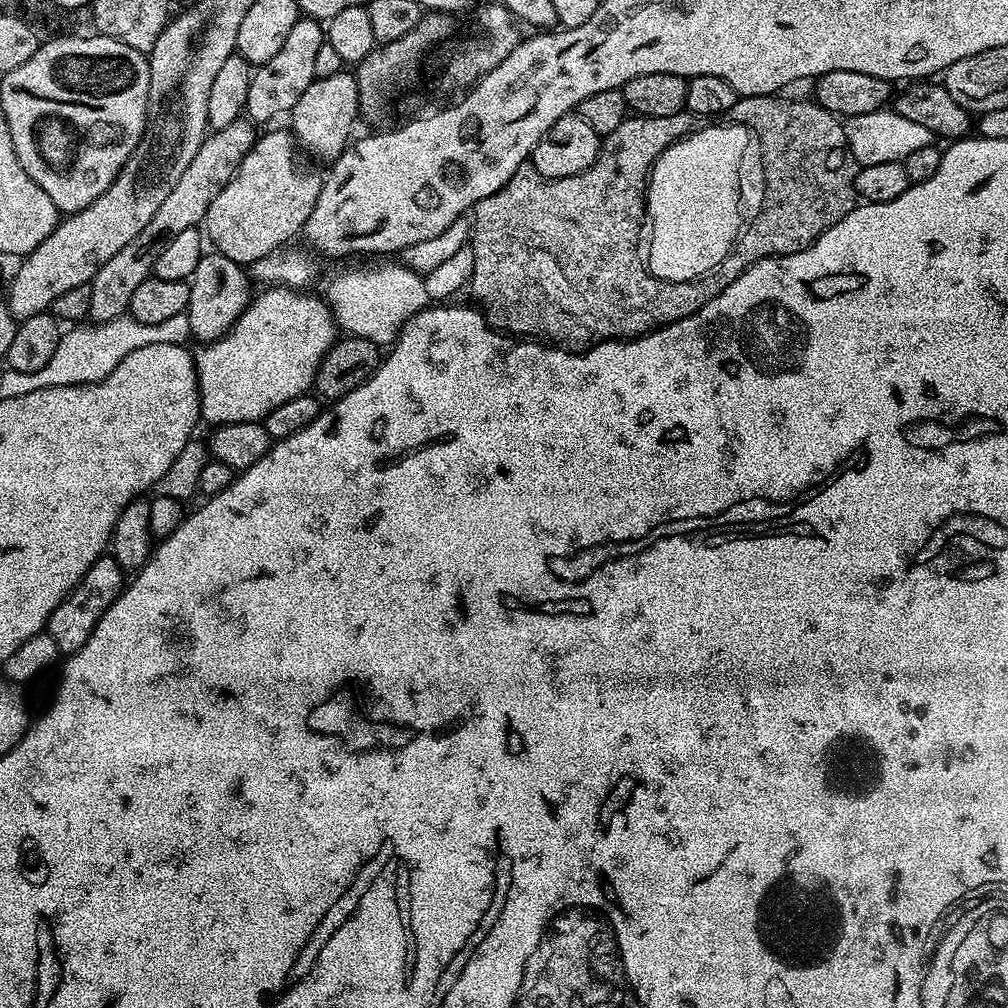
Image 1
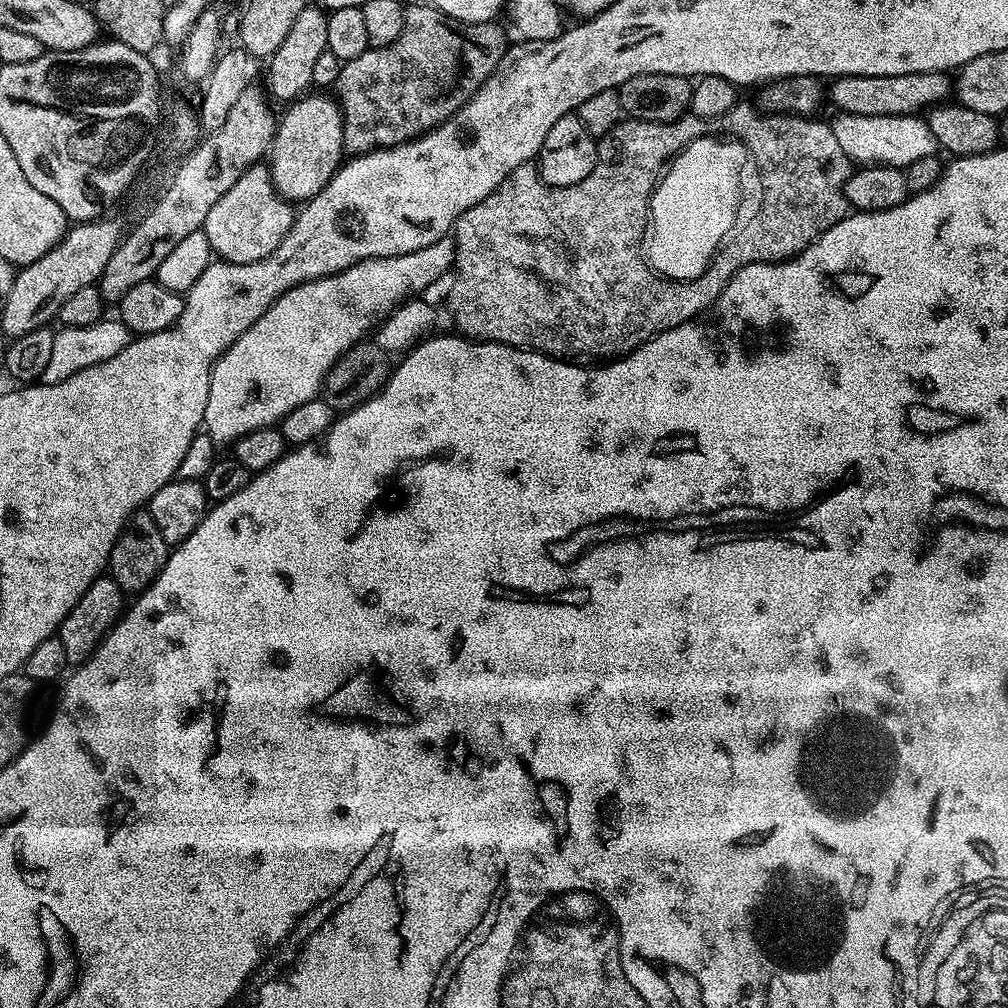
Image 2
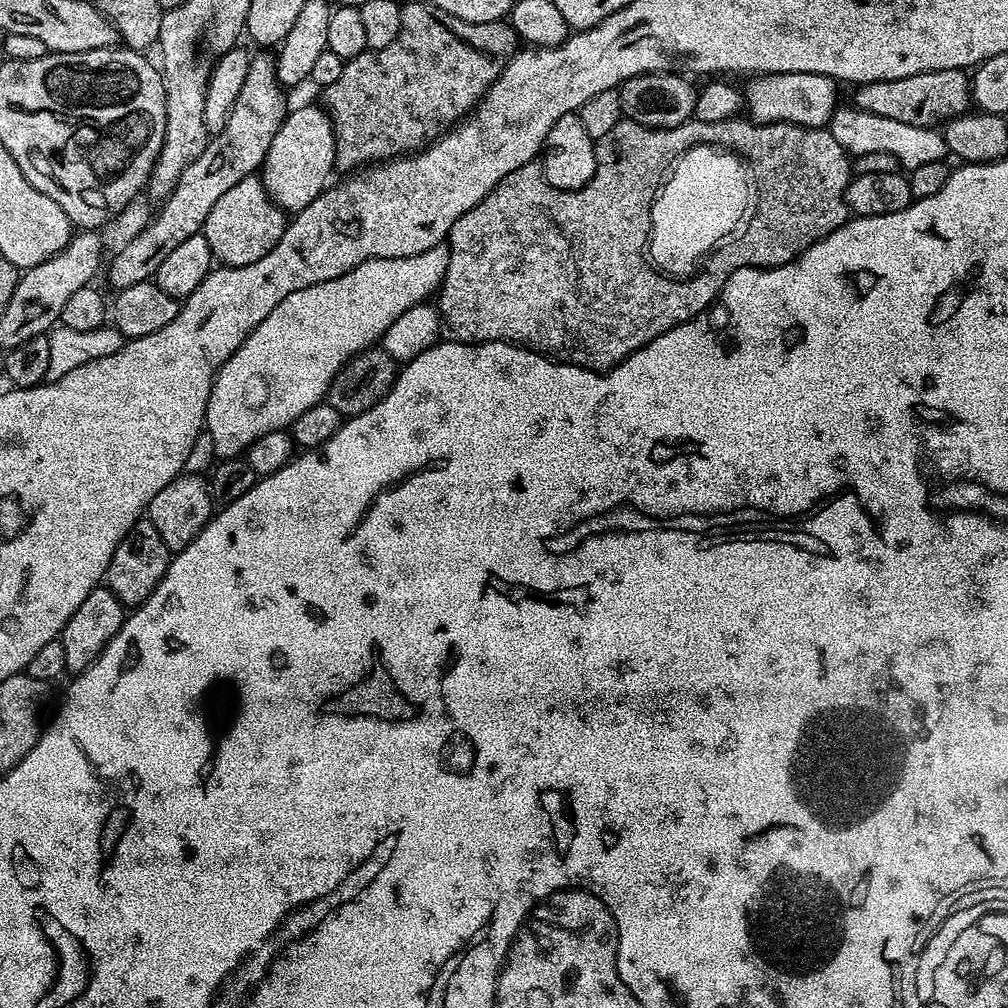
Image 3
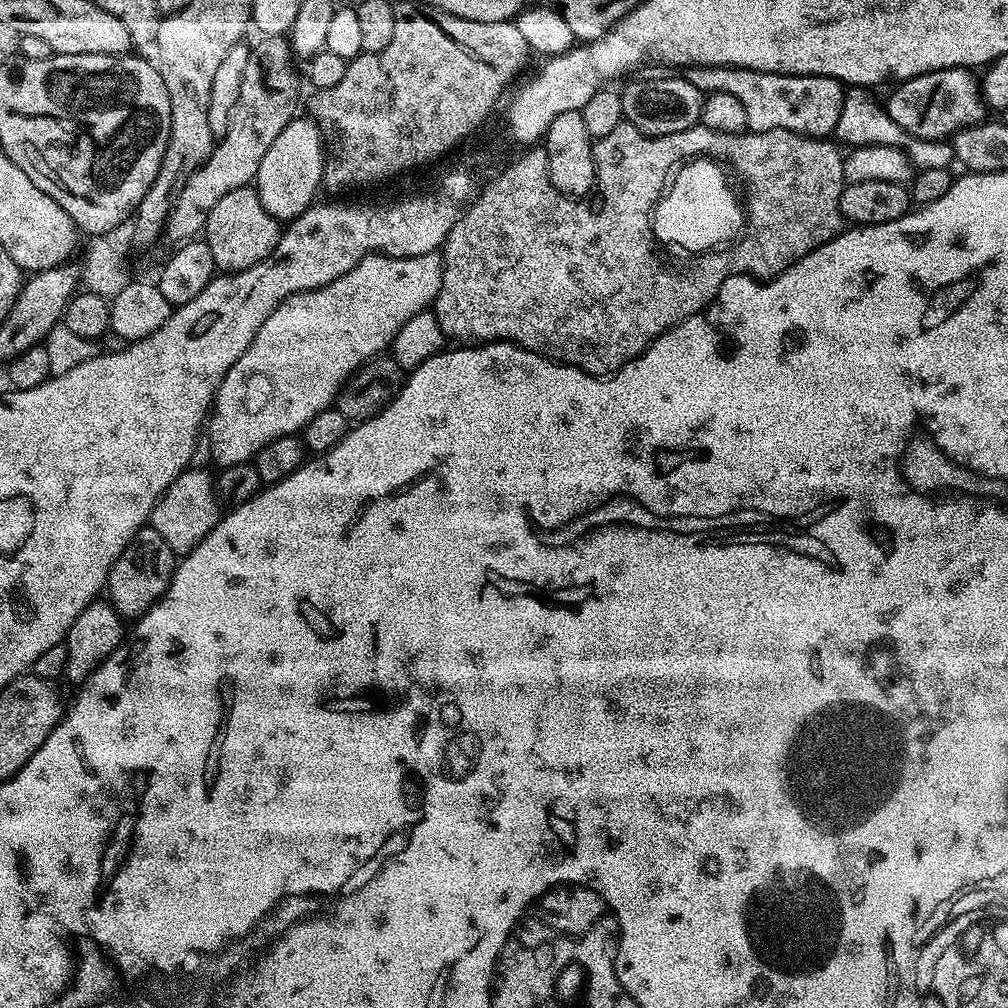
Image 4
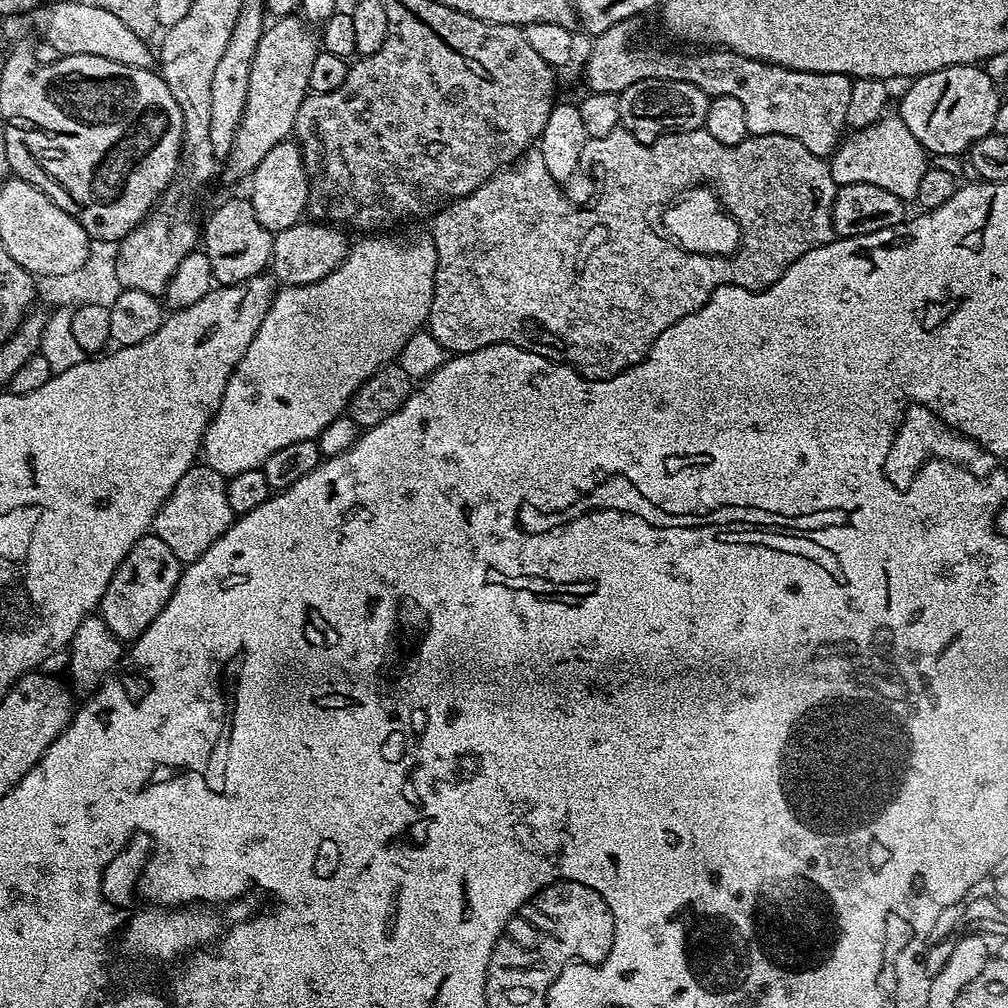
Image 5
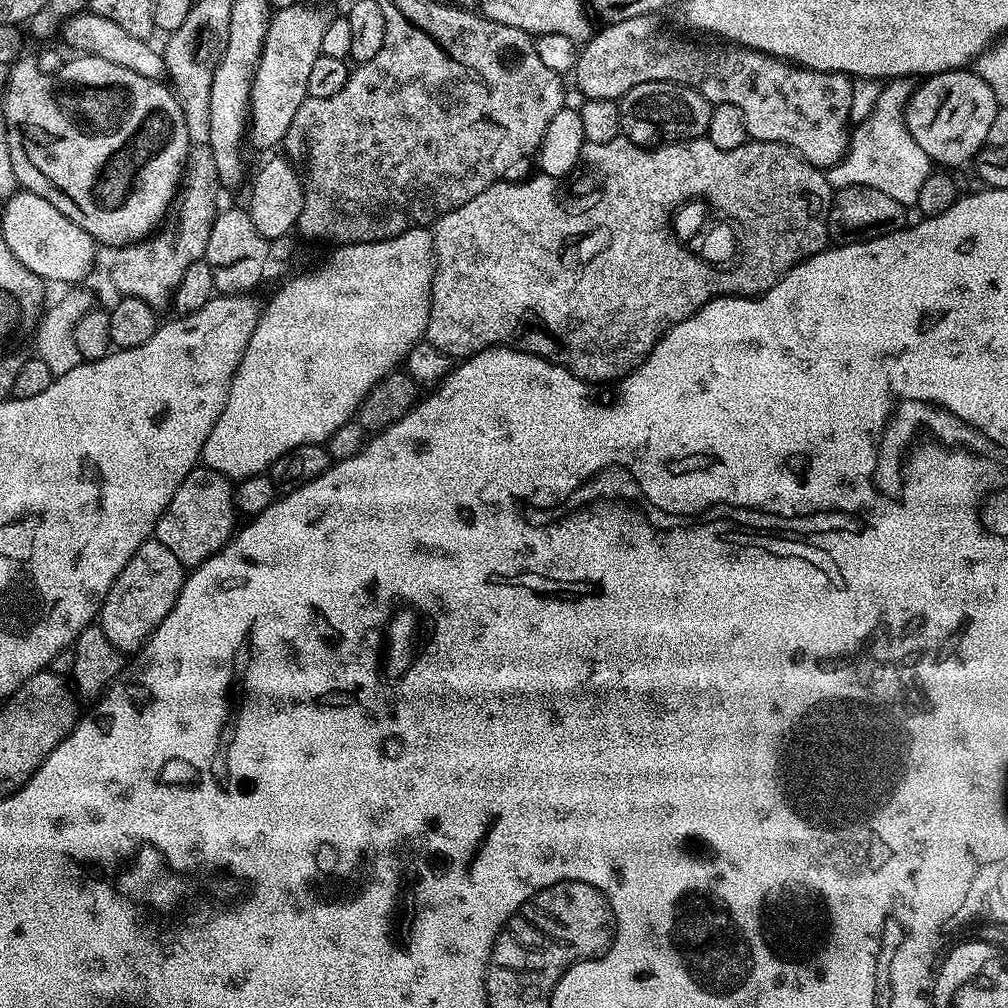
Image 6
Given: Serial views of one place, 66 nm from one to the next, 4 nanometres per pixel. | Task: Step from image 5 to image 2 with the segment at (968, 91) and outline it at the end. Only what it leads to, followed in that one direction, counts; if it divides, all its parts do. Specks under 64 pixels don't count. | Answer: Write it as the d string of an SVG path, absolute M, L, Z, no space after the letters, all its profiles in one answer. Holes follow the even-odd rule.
M919 72L897 76L850 76L837 77L831 84L830 98L836 110L846 114L863 116L911 116L920 114L933 104L941 103L949 95L950 80L942 72Z

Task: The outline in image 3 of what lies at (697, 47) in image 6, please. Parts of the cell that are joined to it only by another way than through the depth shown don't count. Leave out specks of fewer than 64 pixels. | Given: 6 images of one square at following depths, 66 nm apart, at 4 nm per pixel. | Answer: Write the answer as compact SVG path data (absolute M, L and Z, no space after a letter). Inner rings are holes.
M756 74L751 77L748 85L743 85L746 112L757 124L797 124L807 128L822 128L831 122L838 107L836 101L837 81L822 74L772 74L766 76Z

